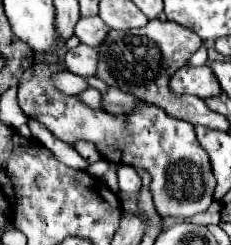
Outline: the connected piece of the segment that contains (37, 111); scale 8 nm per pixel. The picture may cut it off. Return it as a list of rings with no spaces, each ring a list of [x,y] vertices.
[[[35,62],[31,66],[31,80],[19,84],[19,106],[29,118],[43,124],[53,136],[69,146],[77,140],[87,140],[97,146],[105,160],[145,168],[151,174],[153,202],[161,218],[191,218],[211,206],[215,176],[207,152],[195,138],[193,124],[177,120],[153,104],[143,104],[125,116],[93,110],[85,106],[79,96],[67,96],[53,86],[51,76],[63,70],[63,64],[49,62]]]

